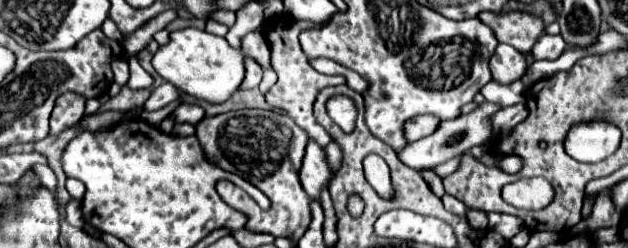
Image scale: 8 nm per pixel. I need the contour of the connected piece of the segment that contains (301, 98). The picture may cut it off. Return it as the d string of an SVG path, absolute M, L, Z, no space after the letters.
M279 16L275 20L269 20L265 24L265 40L269 44L269 50L271 50L271 68L277 72L279 80L275 82L275 86L265 94L265 100L269 102L269 106L273 108L279 108L279 110L285 110L301 128L305 128L305 132L309 134L309 138L315 138L317 144L321 146L327 146L333 138L329 136L329 132L317 124L317 120L313 120L313 112L311 112L311 106L313 106L313 100L317 96L317 92L325 86L337 86L337 84L345 84L345 78L333 78L333 76L323 76L319 74L317 70L313 70L307 62L307 56L301 52L301 46L299 46L299 32L303 30L309 30L309 28L323 28L327 22L321 22L321 24L313 24L313 22L307 22L307 20L295 20L291 16Z

